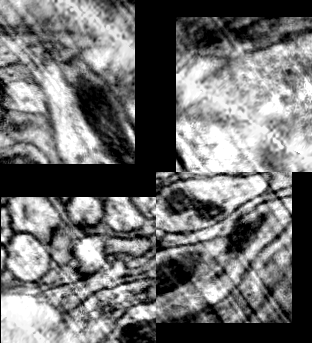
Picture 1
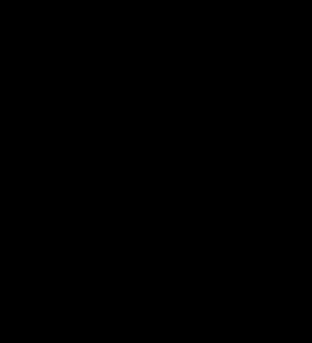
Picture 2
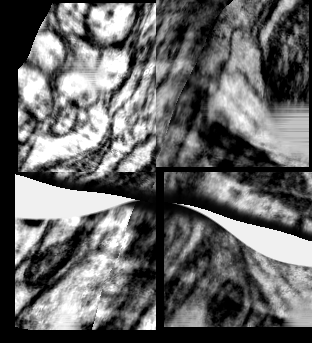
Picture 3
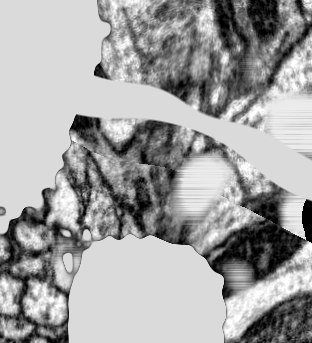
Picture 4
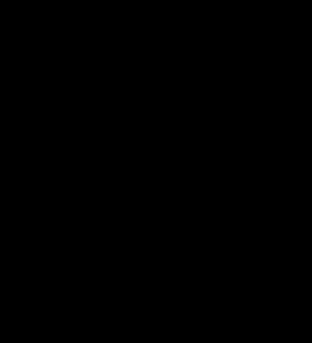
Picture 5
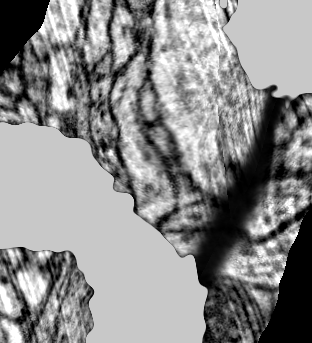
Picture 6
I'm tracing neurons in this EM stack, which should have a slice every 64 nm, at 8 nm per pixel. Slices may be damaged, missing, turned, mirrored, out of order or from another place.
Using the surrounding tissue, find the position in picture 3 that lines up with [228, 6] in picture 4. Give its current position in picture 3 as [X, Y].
[185, 301]

